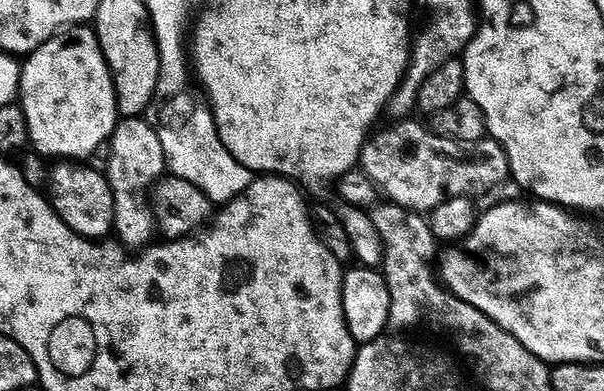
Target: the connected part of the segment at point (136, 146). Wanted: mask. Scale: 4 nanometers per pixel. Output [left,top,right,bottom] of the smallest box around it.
[104,117,167,249]

